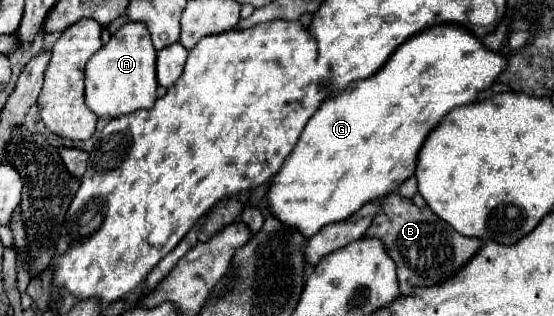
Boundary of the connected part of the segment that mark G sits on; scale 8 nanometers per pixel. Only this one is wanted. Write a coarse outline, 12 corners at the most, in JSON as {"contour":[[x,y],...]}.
{"contour":[[430,29],[310,117],[266,209],[310,239],[504,69]]}

